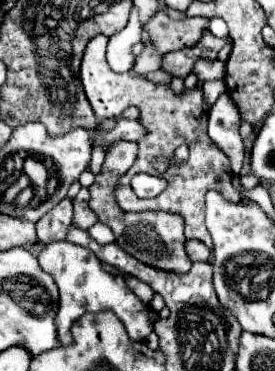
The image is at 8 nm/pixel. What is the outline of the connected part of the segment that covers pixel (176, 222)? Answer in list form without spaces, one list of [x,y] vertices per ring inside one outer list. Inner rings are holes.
[[[123,141],[119,145],[115,145],[115,149],[111,149],[111,153],[107,153],[105,163],[101,173],[95,177],[95,183],[89,187],[91,199],[89,205],[91,209],[97,213],[99,221],[105,223],[115,239],[117,245],[121,245],[123,251],[127,251],[131,257],[135,257],[137,261],[151,265],[155,269],[167,271],[167,273],[187,273],[191,269],[191,259],[185,251],[185,235],[183,235],[183,217],[181,215],[171,215],[171,213],[127,213],[123,209],[119,209],[119,205],[115,203],[115,185],[117,179],[121,177],[121,173],[125,173],[131,163],[137,157],[137,143],[129,143]]]

